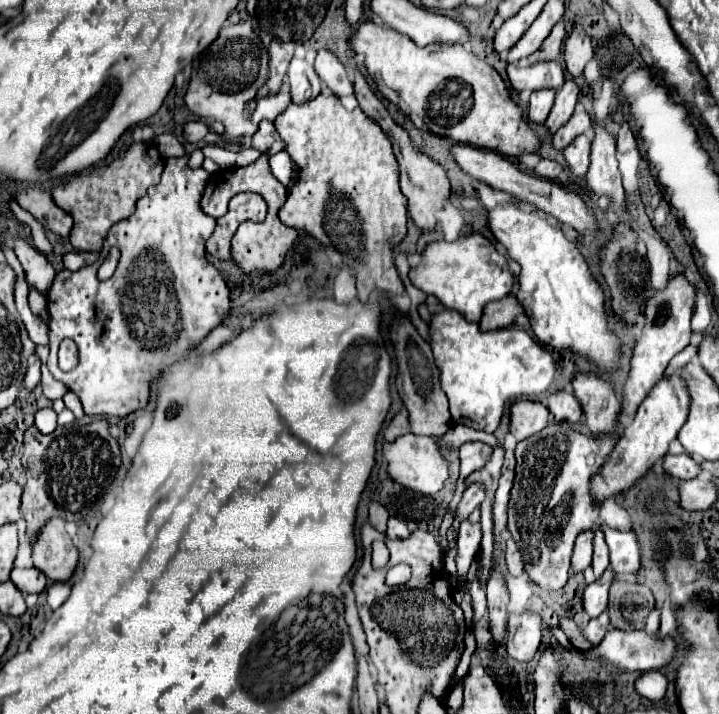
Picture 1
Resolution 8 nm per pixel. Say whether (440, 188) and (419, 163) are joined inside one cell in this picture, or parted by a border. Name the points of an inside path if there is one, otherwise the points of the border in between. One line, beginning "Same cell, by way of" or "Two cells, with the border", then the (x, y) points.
Same cell, by way of (426, 179)

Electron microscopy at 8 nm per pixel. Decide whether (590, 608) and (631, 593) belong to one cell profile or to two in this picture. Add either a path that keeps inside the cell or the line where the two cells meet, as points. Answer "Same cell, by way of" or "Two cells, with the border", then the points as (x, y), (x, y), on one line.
Two cells, with the border (607, 611), (609, 604), (610, 586), (613, 584), (613, 579), (616, 576)

